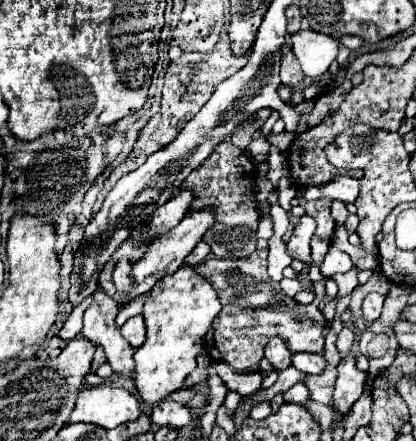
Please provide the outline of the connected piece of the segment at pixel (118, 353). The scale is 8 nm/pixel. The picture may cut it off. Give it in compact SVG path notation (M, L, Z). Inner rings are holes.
M103 289L93 293L93 303L85 311L85 325L81 335L91 339L91 343L103 345L109 365L115 373L123 377L133 377L133 353L135 349L125 341L121 331L115 327L115 317L119 313L119 303L105 295Z

